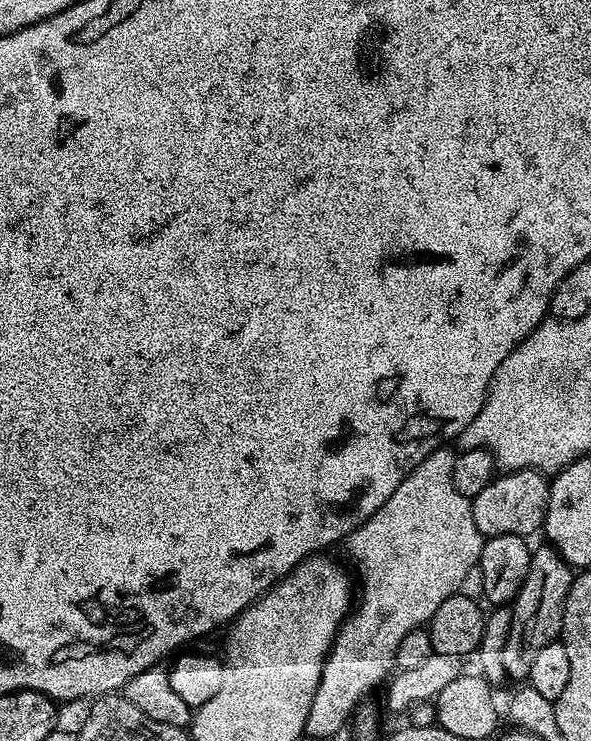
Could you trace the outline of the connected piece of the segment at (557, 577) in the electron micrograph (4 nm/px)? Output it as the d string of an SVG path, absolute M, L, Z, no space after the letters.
M551 546L536 548L532 553L530 570L518 590L510 607L512 610L512 625L510 638L506 638L506 650L503 651L502 662L506 665L508 680L527 681L530 666L534 658L551 640L560 635L564 603L570 594L570 586L574 579L573 569L565 562L563 556Z

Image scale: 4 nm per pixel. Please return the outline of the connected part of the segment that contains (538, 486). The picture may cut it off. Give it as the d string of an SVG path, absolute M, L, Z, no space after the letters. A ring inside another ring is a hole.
M534 468L497 475L488 483L486 490L478 490L478 494L471 497L474 522L480 533L486 538L502 534L528 538L531 532L539 533L544 526L549 483L549 477Z

